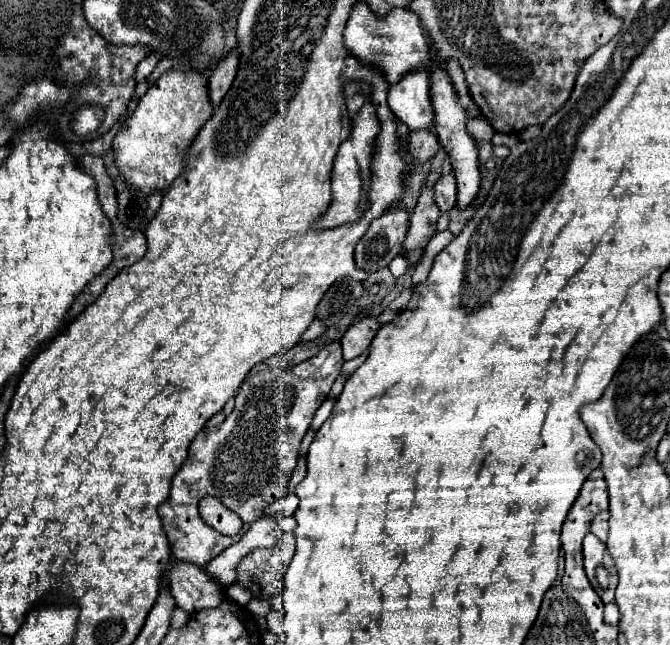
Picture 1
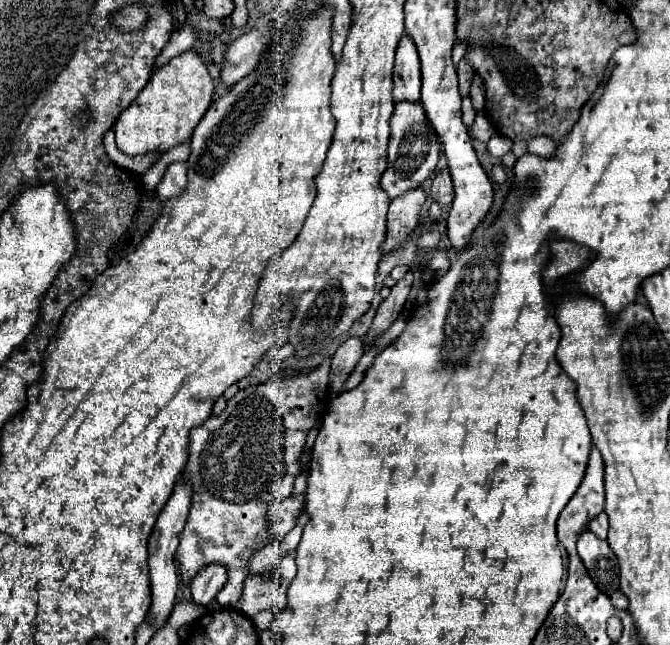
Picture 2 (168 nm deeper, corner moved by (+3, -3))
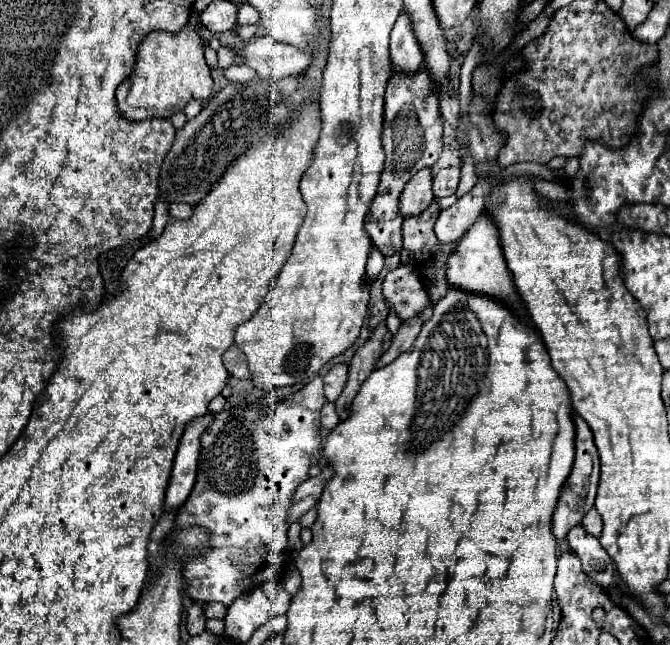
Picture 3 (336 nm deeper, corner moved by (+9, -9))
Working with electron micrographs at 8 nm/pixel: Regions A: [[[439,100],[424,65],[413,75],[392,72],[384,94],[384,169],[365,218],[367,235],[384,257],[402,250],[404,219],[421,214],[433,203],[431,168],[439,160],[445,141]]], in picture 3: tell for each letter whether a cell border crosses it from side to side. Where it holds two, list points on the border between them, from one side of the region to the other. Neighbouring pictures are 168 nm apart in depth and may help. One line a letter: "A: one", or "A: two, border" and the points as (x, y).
A: two, border (430, 169), (424, 167), (419, 170), (403, 187), (398, 198), (398, 209), (403, 219)

